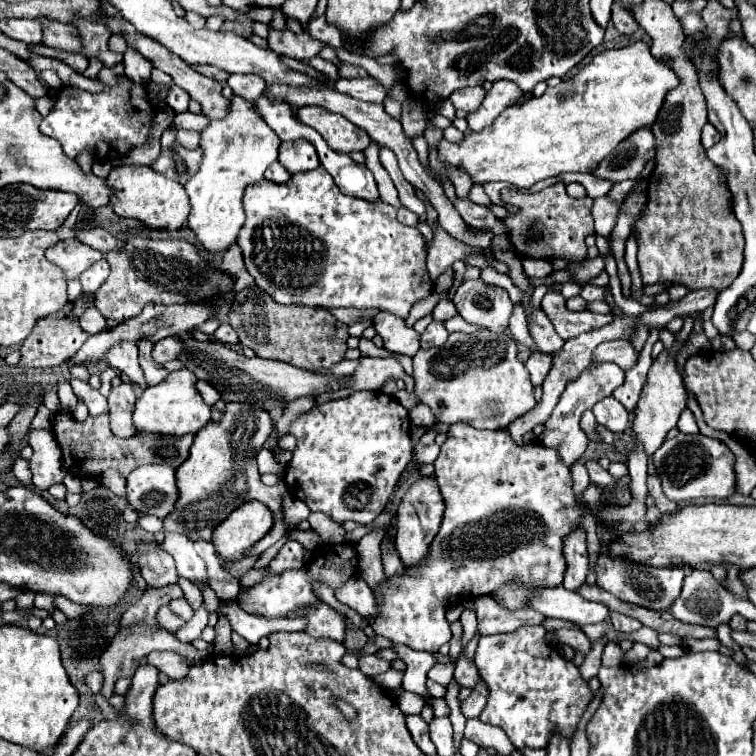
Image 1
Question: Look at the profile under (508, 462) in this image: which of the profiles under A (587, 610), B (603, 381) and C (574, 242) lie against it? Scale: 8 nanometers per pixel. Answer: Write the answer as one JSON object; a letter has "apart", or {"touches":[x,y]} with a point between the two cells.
{"A":{"touches":[552,586]},"B":{"touches":[555,453]},"C":"apart"}

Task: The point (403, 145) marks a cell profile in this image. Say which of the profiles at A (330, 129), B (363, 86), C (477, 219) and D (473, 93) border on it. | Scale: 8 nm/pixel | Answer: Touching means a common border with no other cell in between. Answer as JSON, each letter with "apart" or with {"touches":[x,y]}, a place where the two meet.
{"A":{"touches":[342,116]},"B":{"touches":[354,97]},"C":{"touches":[461,216]},"D":"apart"}

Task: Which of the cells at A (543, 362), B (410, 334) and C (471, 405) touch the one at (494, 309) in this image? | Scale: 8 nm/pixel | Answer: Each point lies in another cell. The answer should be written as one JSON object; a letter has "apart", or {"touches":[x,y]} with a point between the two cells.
{"A":"apart","B":"apart","C":{"touches":[492,331]}}

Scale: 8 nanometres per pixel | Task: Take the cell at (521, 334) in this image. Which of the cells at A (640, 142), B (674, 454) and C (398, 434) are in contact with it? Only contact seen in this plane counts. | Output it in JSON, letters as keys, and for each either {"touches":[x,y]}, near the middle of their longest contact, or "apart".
{"A":"apart","B":"apart","C":"apart"}

